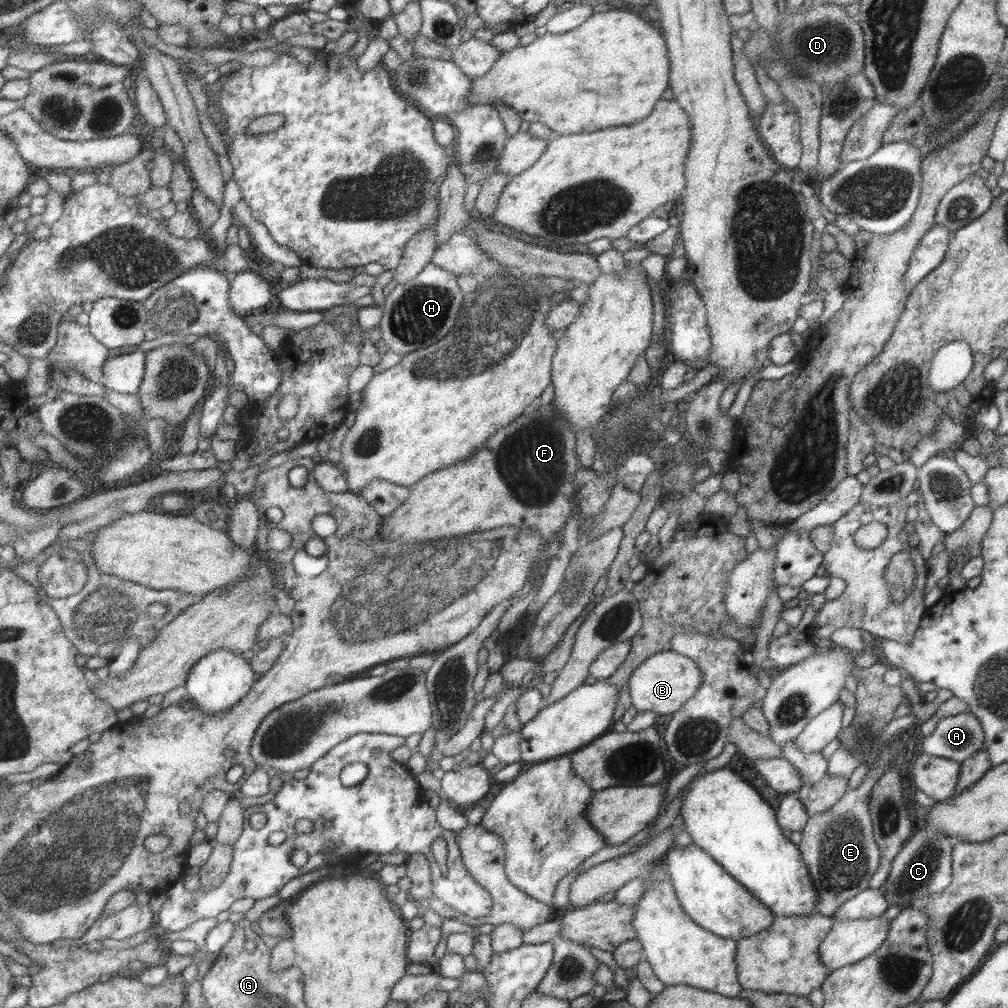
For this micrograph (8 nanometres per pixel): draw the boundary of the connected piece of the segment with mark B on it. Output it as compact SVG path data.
M671 649L648 656L633 670L628 680L631 704L636 711L650 710L656 715L671 714L696 693L702 681L701 671L694 660L681 656Z

